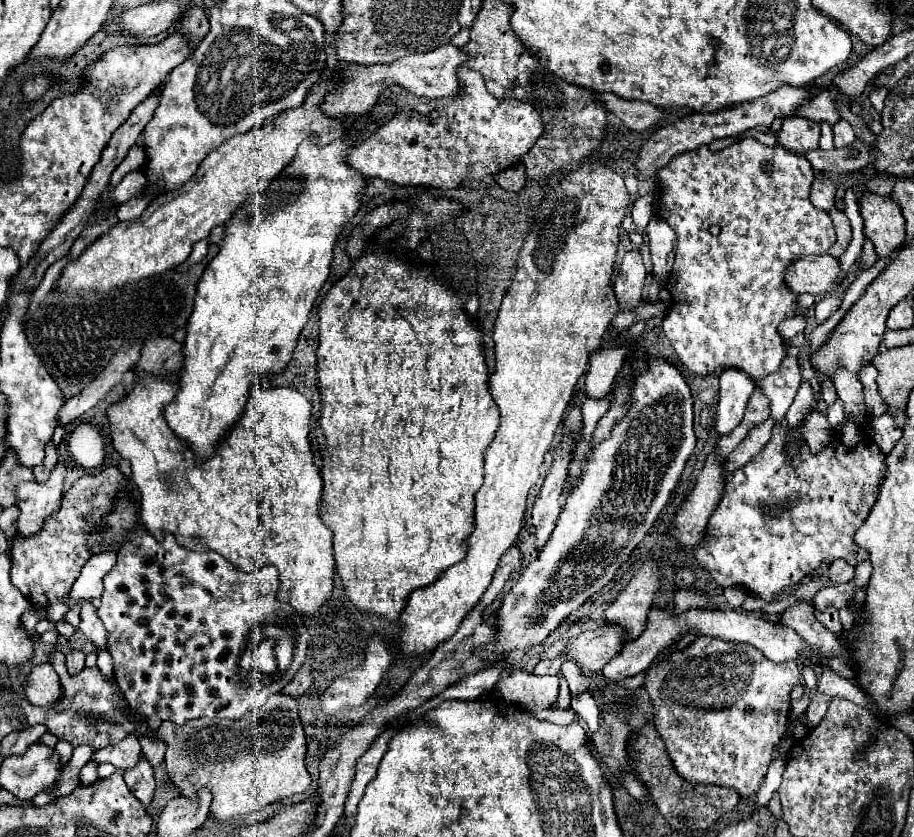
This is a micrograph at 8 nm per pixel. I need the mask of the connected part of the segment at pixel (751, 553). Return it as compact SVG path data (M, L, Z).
M786 421L774 425L768 445L756 457L752 457L750 463L736 469L728 477L724 497L708 521L706 537L712 537L712 541L704 541L700 549L694 551L696 565L706 569L718 585L744 585L766 601L772 601L776 591L802 581L822 561L842 557L850 565L858 565L866 559L866 551L860 545L854 545L854 533L866 521L872 505L876 503L884 473L884 455L880 447L868 439L866 431L862 431L862 441L854 451L846 451L842 441L834 437L834 441L828 443L820 455L812 455L804 445L802 453L794 461L784 457L786 433Z

